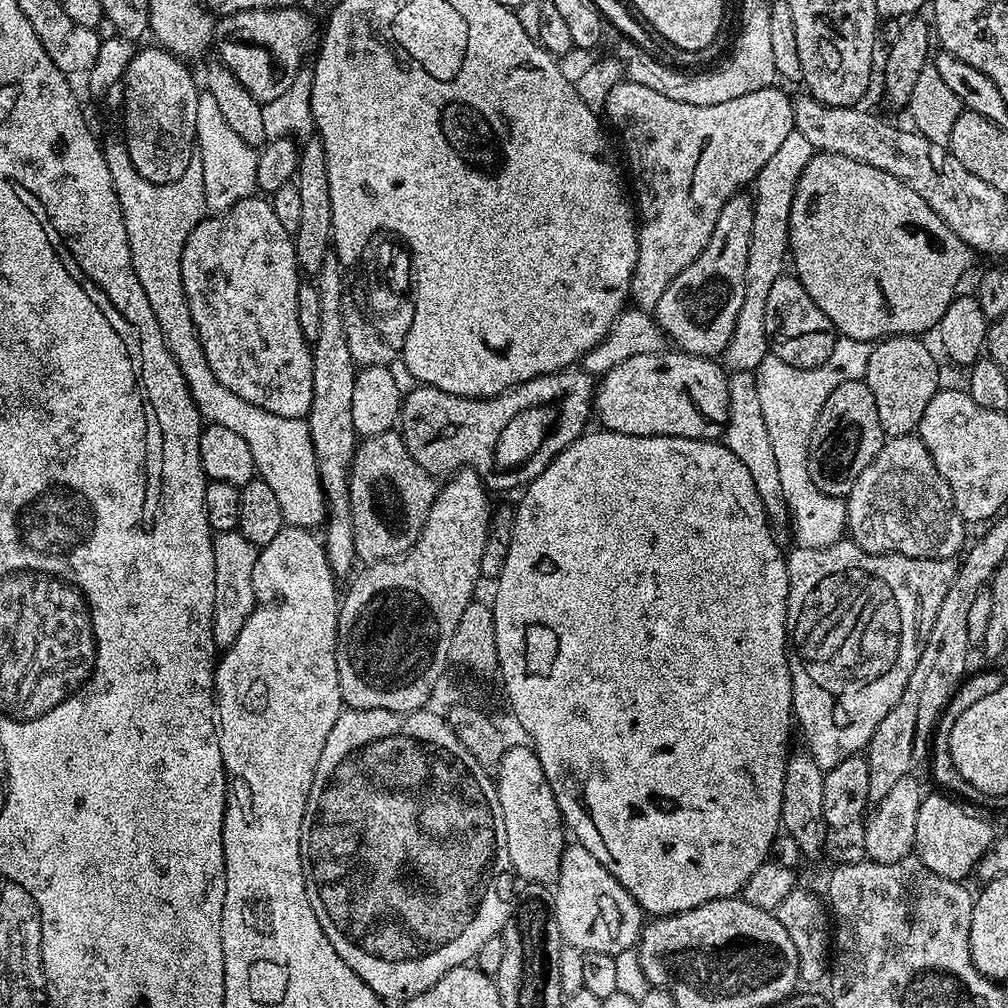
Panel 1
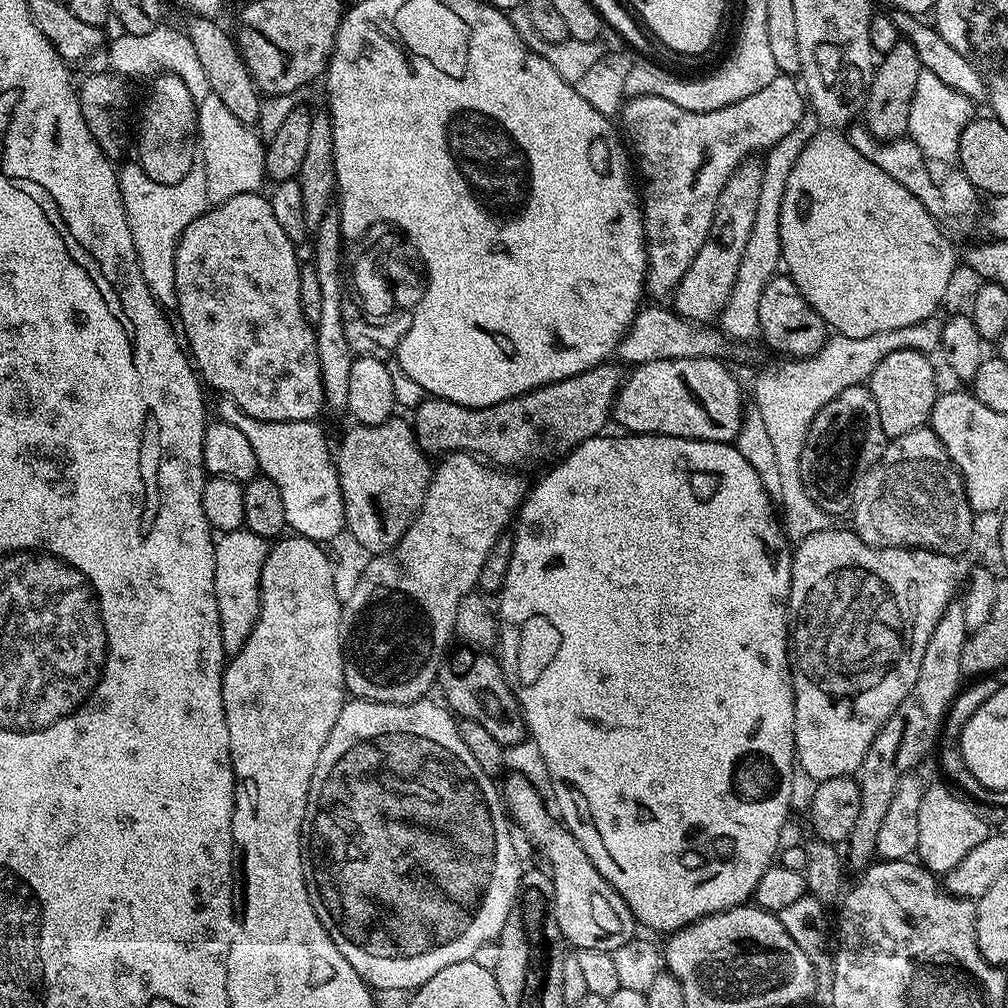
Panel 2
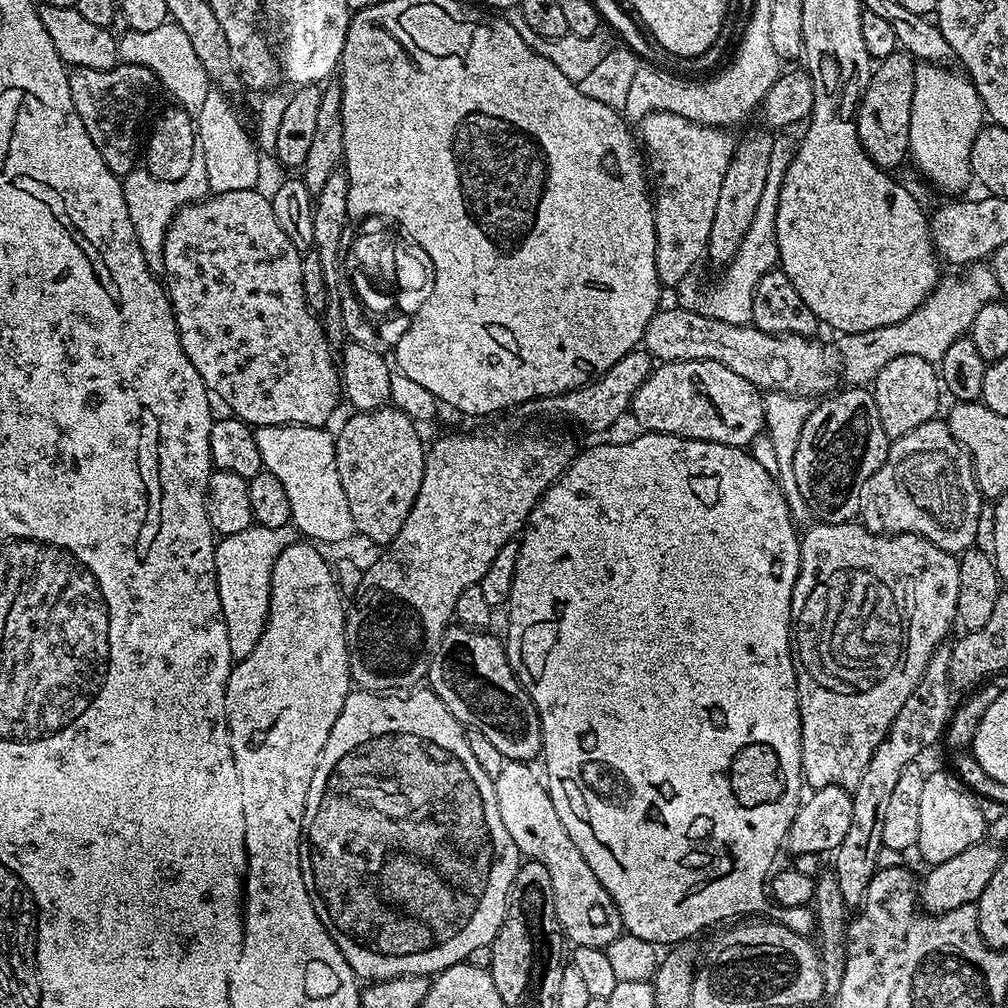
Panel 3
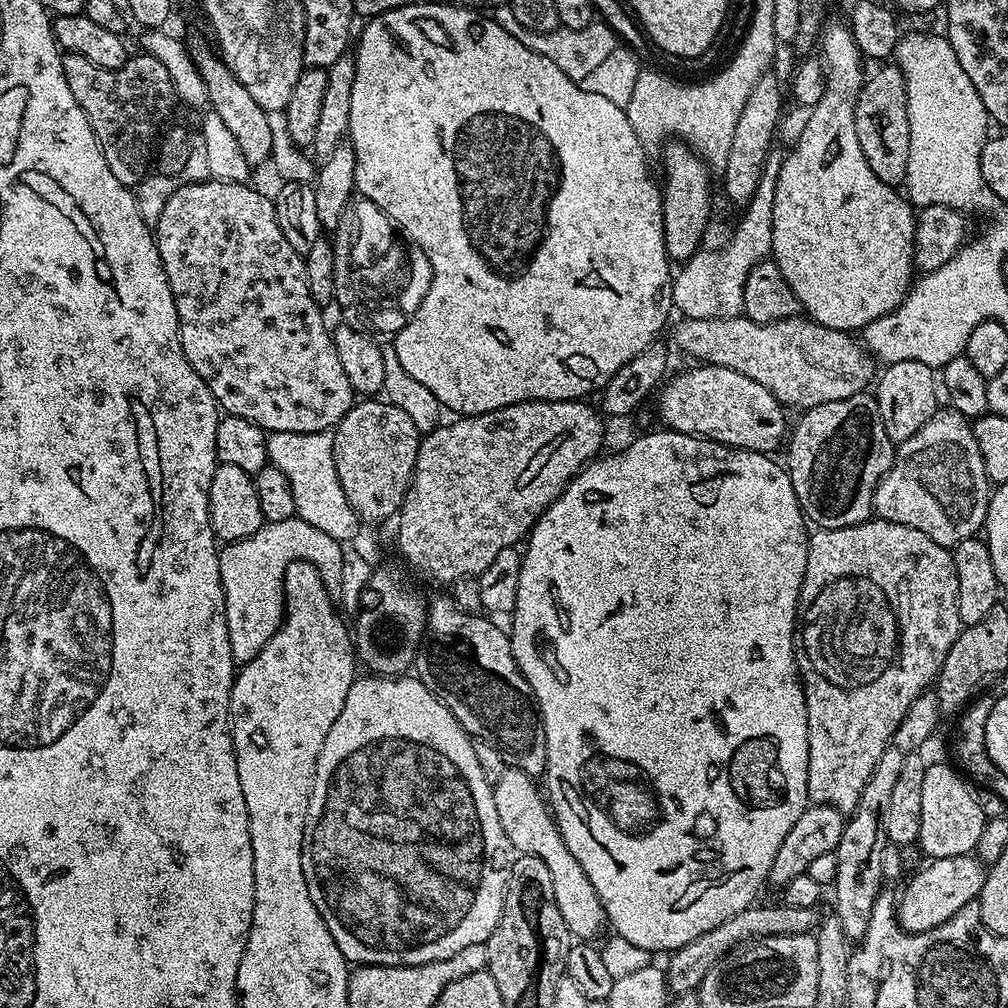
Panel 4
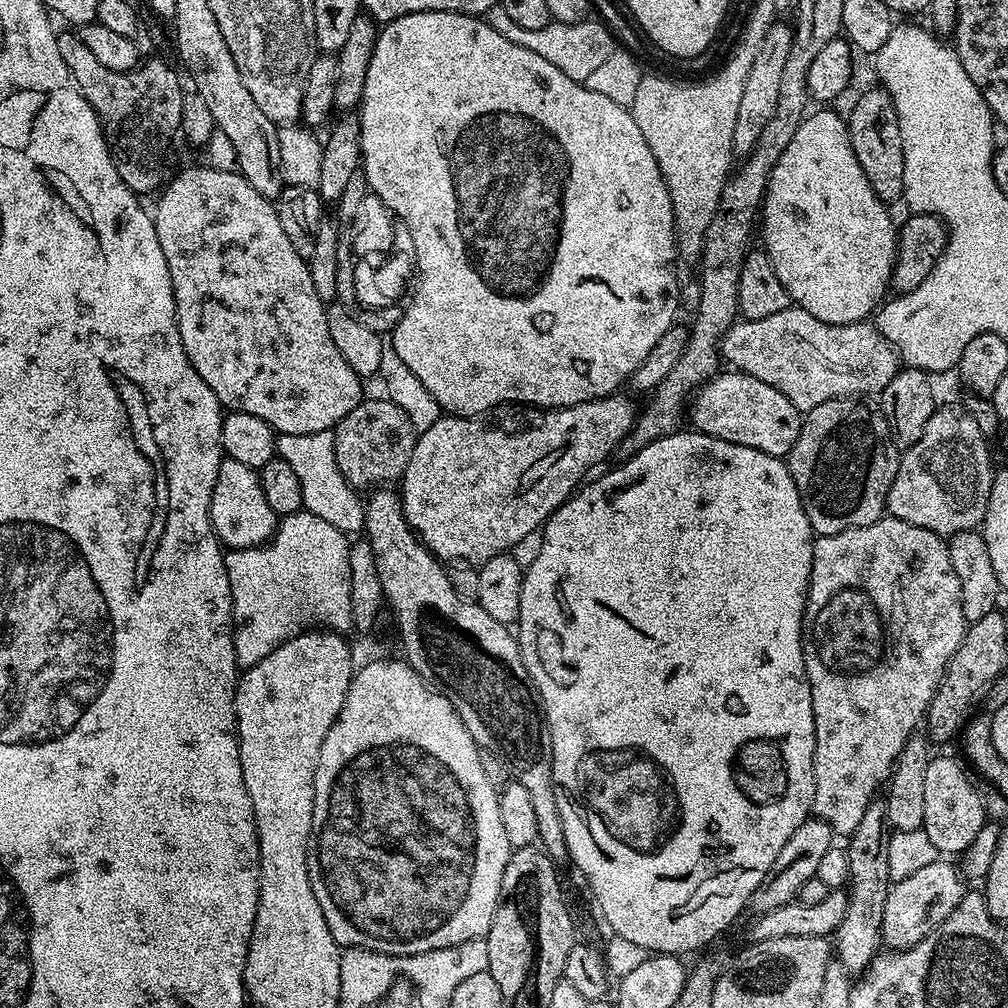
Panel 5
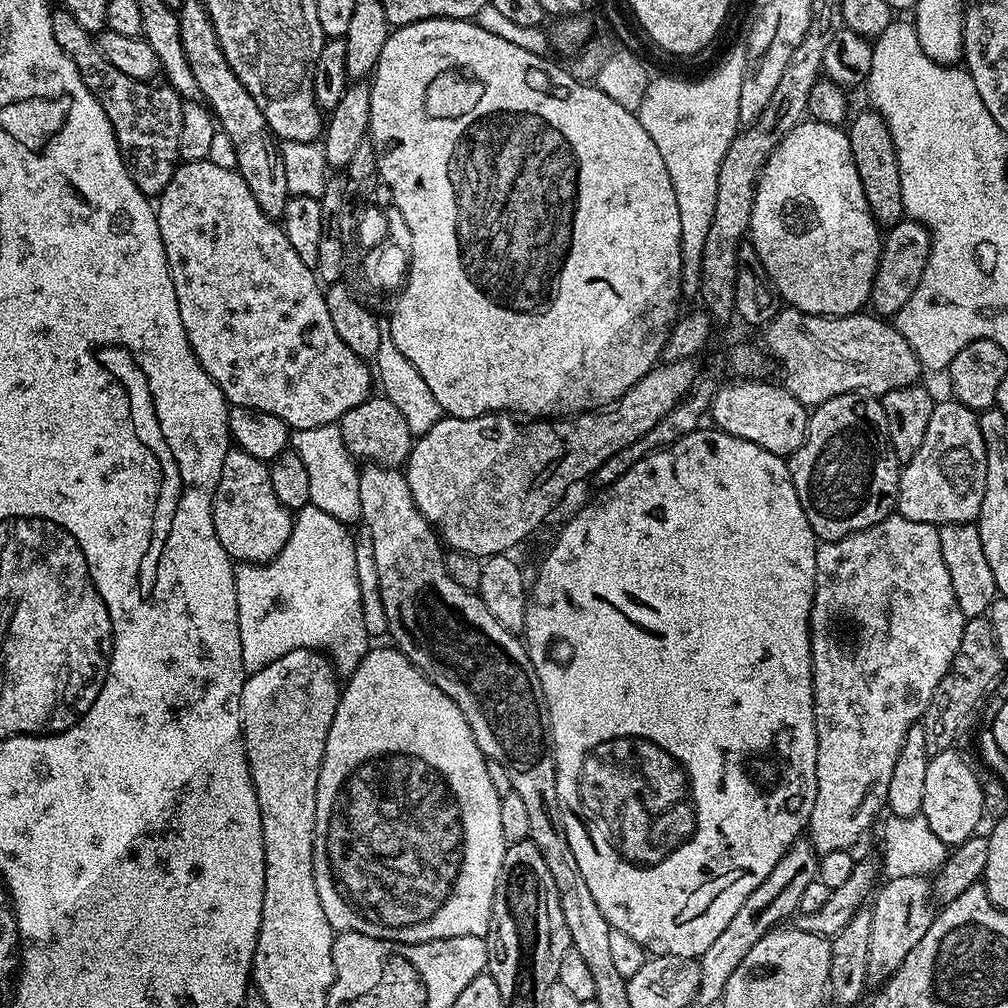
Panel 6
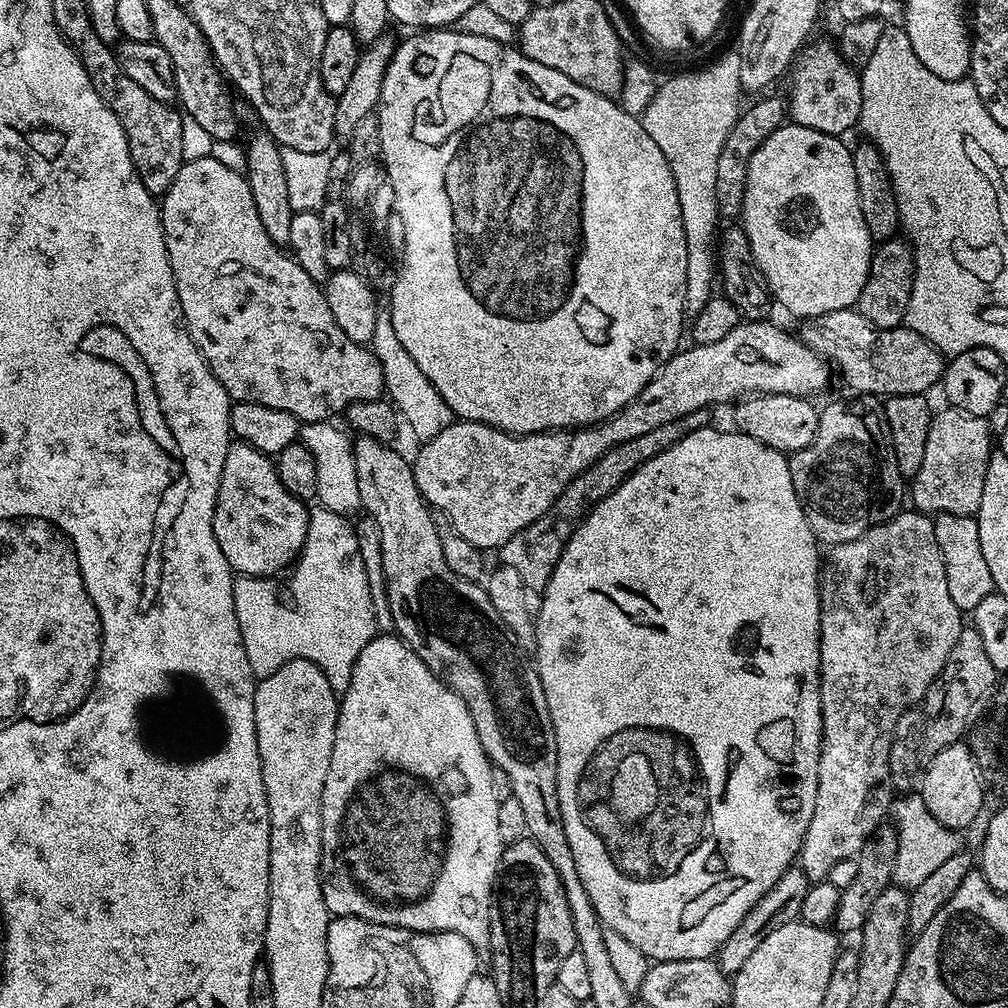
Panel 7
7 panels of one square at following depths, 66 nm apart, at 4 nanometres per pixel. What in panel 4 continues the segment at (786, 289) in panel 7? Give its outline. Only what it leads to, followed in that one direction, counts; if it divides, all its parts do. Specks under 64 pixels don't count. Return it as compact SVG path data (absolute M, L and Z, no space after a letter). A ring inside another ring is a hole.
M829 23L823 29L818 40L818 59L824 66L824 93L816 104L811 105L808 121L800 132L800 141L792 148L792 153L783 157L781 172L777 178L777 189L774 190L773 202L773 246L771 259L775 260L778 270L782 270L782 278L794 290L801 309L816 323L833 328L839 332L855 333L862 330L870 322L890 314L901 304L908 294L910 285L914 280L914 265L912 262L912 243L914 242L914 230L916 229L916 218L914 208L903 195L900 196L893 185L882 182L874 170L870 170L870 162L866 162L866 154L862 154L862 146L858 146L858 138L854 130L854 110L856 109L856 96L860 92L860 85L864 83L865 73L860 73L862 57L858 46L852 37L852 31L843 23Z

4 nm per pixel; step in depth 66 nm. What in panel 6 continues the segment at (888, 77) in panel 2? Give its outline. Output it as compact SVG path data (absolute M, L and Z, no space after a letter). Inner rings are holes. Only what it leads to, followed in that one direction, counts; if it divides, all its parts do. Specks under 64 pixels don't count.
M875 111L860 112L851 117L846 131L850 142L850 154L854 158L854 166L858 170L858 178L862 178L862 194L866 198L866 206L870 206L870 214L881 229L893 228L899 220L905 219L902 206L902 178L898 174L898 160L894 150L894 142L890 138L890 130L881 116Z

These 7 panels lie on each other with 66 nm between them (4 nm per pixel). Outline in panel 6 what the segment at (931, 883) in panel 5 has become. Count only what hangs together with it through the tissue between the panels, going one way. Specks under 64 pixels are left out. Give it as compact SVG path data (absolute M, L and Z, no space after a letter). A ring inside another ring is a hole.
M925 877L885 879L877 887L870 900L870 958L868 959L868 978L872 982L883 982L893 976L902 966L906 954L922 942L922 934L930 930L934 915L932 885Z

